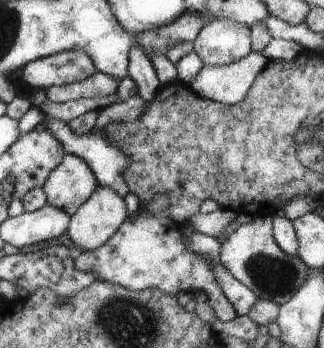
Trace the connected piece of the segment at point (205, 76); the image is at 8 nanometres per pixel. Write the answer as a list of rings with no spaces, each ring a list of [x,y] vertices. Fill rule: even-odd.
[[[255,51],[226,65],[204,65],[187,85],[196,95],[224,105],[240,102],[256,74],[267,64]]]

